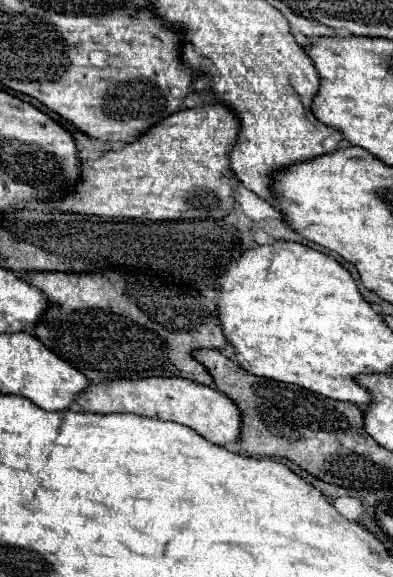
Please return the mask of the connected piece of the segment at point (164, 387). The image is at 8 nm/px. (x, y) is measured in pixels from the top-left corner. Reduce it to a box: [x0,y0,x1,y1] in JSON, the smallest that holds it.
[76,377,240,445]

